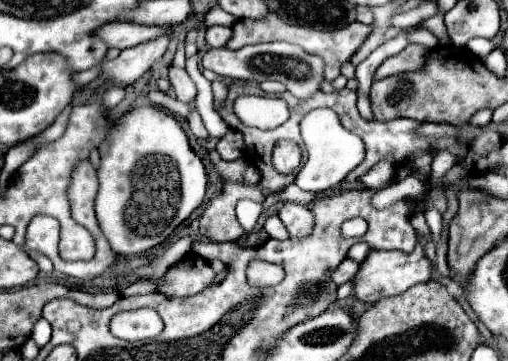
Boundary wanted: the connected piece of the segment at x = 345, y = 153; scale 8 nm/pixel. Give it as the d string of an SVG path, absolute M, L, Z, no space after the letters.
M316 108L312 112L308 112L302 122L300 122L300 130L302 130L302 140L306 144L308 150L308 162L304 164L304 168L300 170L296 184L302 190L312 190L312 192L320 192L320 190L328 190L338 186L348 172L352 172L366 154L364 142L360 136L350 134L338 120L338 114L330 108Z

